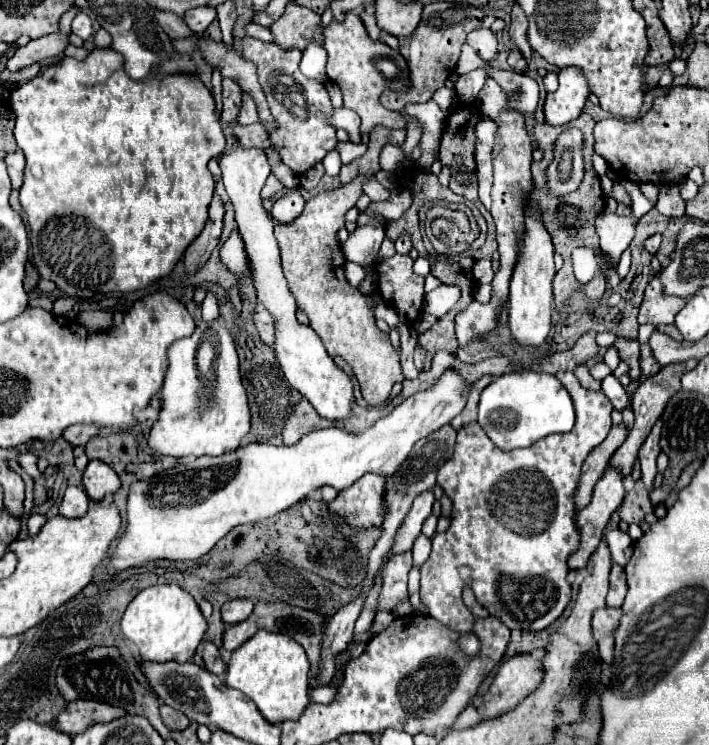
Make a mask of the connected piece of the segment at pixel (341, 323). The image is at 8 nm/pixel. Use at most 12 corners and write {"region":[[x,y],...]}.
{"region":[[377,179],[317,193],[273,223],[297,307],[377,407],[405,381],[367,297],[345,279],[345,213]]}

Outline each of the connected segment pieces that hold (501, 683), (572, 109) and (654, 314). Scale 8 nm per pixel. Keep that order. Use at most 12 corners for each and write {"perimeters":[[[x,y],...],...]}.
{"perimeters":[[[543,651],[503,661],[481,719],[517,707],[543,681]],[[559,71],[547,93],[545,121],[577,119],[591,95],[585,71]],[[655,275],[639,309],[639,323],[673,325],[691,297],[667,295]]]}

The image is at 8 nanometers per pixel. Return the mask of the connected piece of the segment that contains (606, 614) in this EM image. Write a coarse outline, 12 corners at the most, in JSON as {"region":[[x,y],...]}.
{"region":[[621,609],[593,613],[593,637],[601,659],[613,663]]}

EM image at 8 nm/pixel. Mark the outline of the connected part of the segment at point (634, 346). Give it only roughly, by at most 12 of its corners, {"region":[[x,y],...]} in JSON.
{"region":[[617,339],[621,359],[631,379],[643,377],[639,341]]}

